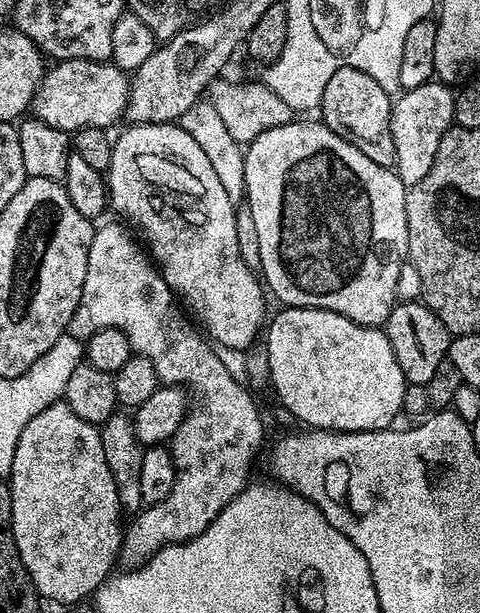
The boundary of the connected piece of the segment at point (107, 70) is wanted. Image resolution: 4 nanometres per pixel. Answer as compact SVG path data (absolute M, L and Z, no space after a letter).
M65 58L53 66L53 70L45 69L44 79L32 98L30 110L35 118L50 124L50 128L75 132L87 126L112 128L125 117L130 78L111 61Z

